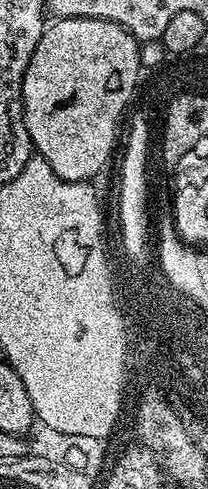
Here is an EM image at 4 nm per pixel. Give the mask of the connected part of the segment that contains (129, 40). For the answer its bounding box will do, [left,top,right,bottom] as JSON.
[23,18,141,182]

